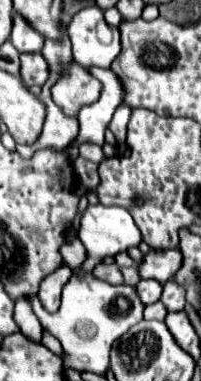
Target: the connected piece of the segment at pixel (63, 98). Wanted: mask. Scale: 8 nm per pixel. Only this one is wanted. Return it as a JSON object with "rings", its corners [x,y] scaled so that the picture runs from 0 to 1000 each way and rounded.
{"rings":[[[368,171],[338,176],[338,202],[299,202],[299,213],[259,228],[269,265],[318,286],[318,297],[388,302],[408,276],[478,265],[498,249],[498,213],[478,213],[418,176]]]}

